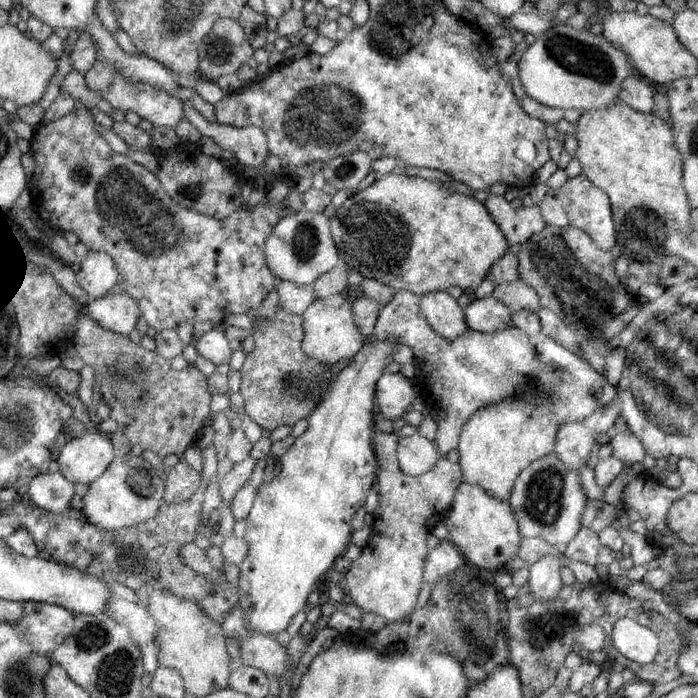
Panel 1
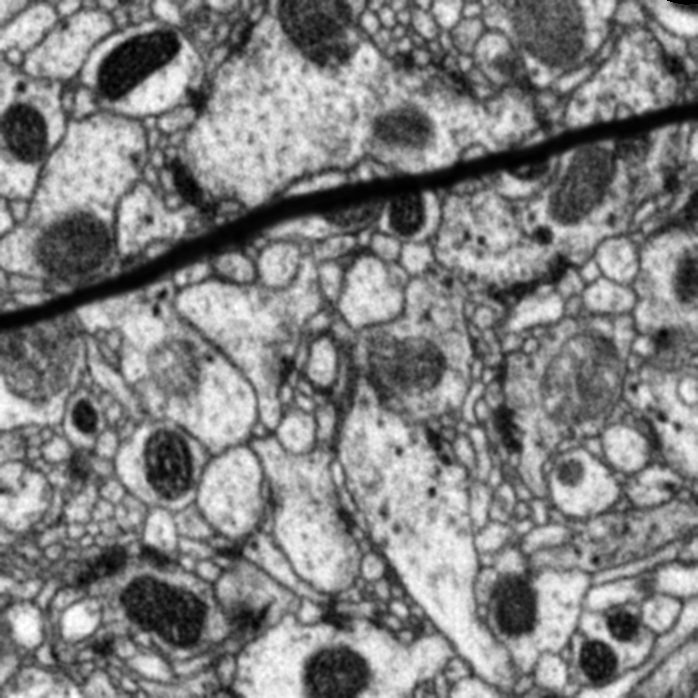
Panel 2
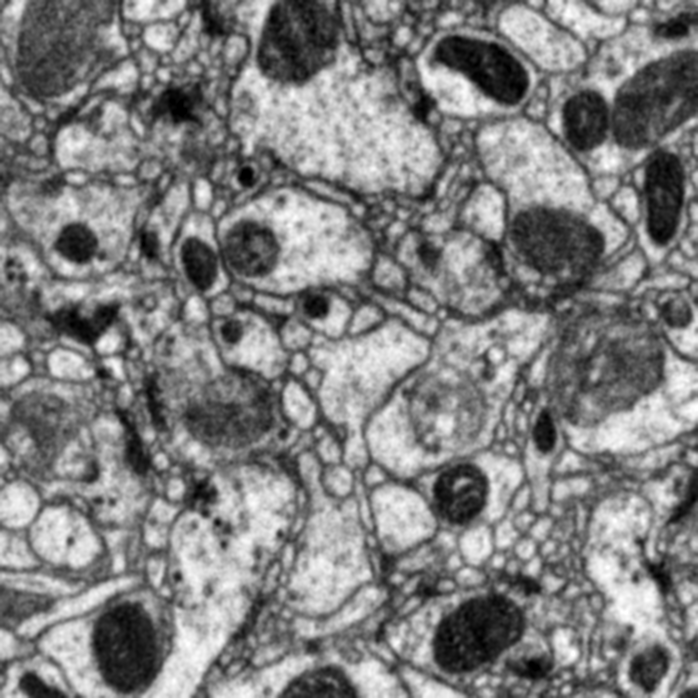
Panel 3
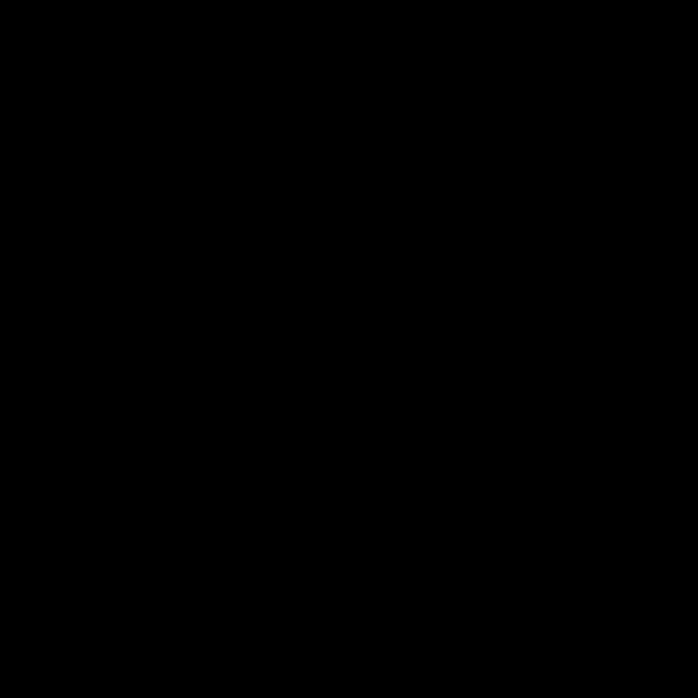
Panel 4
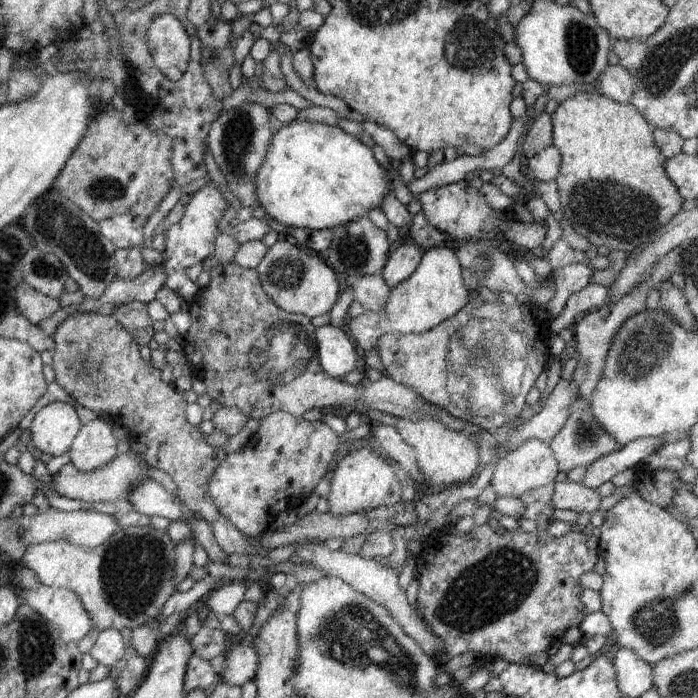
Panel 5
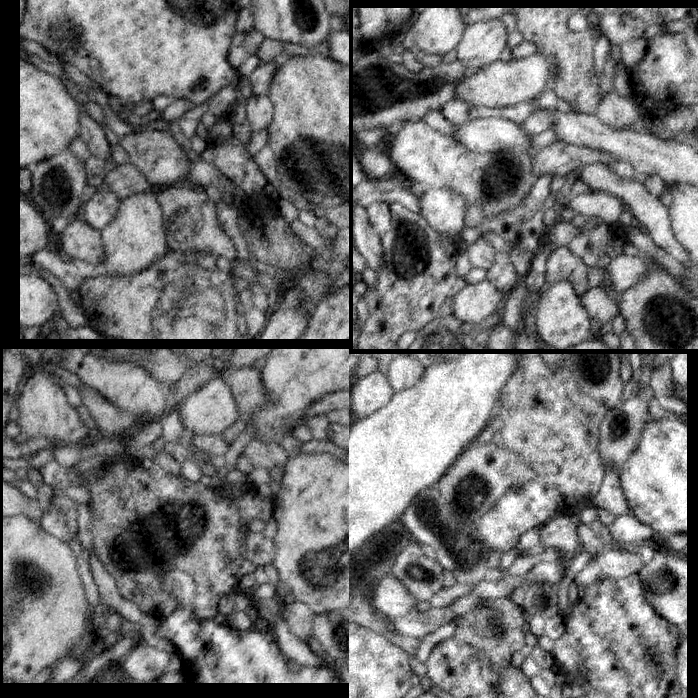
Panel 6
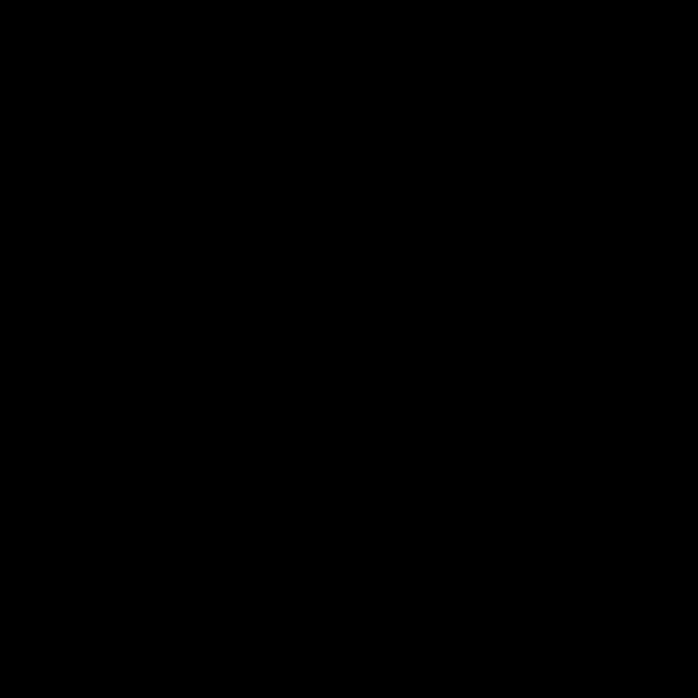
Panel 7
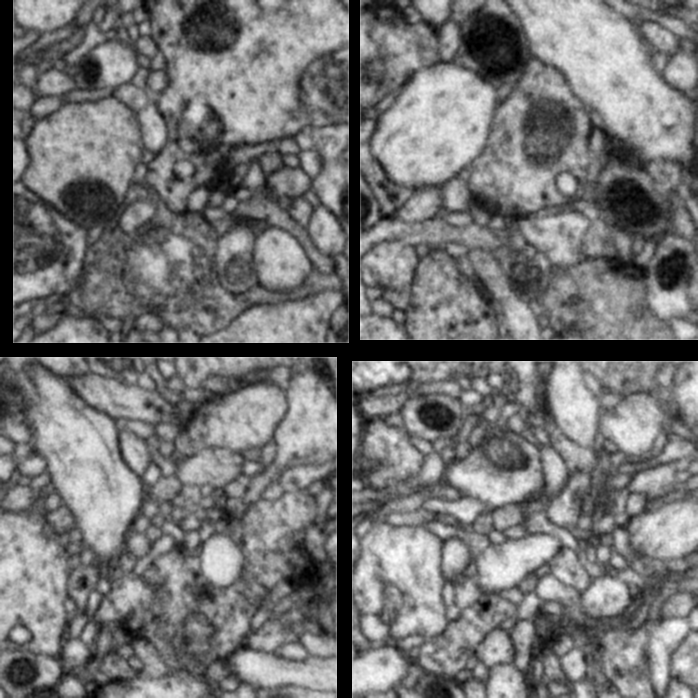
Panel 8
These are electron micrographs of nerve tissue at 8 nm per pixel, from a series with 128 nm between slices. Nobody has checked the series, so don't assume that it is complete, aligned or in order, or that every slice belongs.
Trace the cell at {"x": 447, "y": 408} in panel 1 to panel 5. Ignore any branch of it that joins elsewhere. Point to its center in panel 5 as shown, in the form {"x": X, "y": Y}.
{"x": 437, "y": 291}

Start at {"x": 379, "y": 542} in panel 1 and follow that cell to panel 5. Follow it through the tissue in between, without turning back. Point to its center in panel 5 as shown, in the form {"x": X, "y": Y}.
{"x": 363, "y": 481}

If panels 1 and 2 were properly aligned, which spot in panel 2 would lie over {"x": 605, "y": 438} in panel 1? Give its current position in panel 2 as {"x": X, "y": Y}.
{"x": 108, "y": 407}

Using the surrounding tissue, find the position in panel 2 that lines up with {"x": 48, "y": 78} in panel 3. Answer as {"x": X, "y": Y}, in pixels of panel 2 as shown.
{"x": 559, "y": 48}

